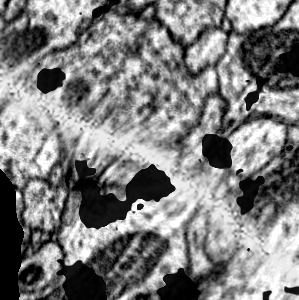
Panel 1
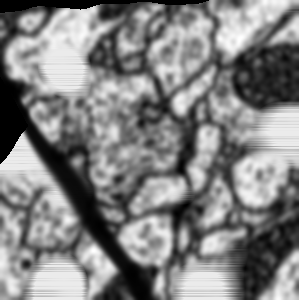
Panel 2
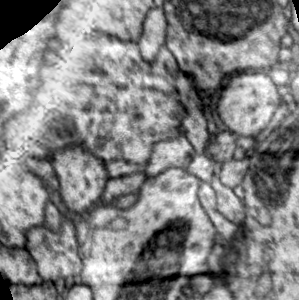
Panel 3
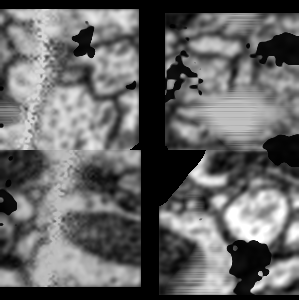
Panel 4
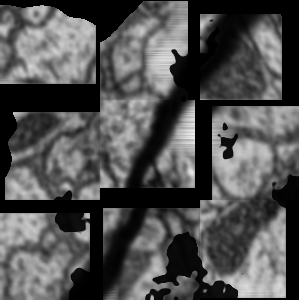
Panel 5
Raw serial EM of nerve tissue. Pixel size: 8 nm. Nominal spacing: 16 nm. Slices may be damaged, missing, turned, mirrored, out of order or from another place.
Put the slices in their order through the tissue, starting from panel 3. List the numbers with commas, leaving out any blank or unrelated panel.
3, 1, 4, 5, 2

